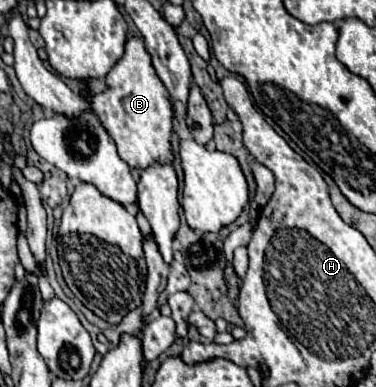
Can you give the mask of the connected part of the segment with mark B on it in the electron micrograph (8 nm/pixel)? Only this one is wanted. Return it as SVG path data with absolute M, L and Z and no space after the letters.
M130 37L126 41L126 53L122 61L104 79L108 91L96 95L90 103L92 111L98 113L102 125L114 137L120 157L130 167L146 169L150 161L172 161L170 151L170 131L172 131L172 103L170 95L160 81L152 57L146 51L142 37Z

